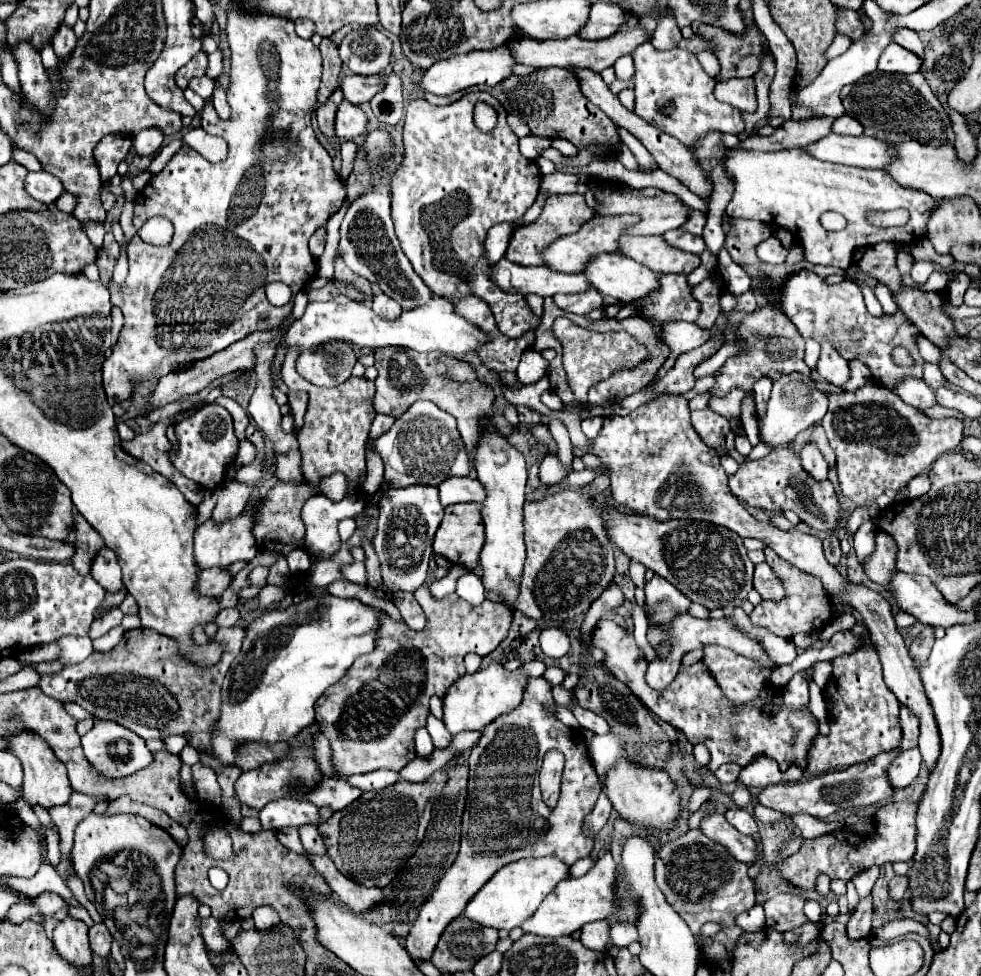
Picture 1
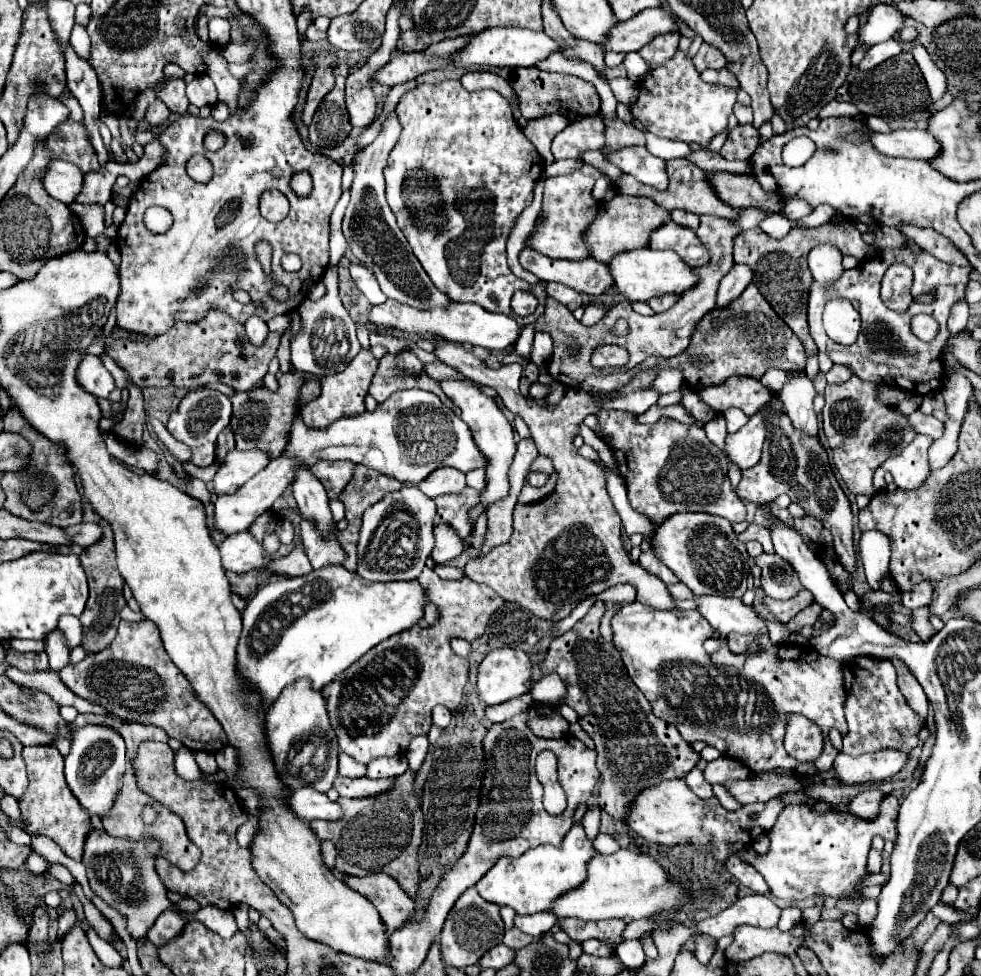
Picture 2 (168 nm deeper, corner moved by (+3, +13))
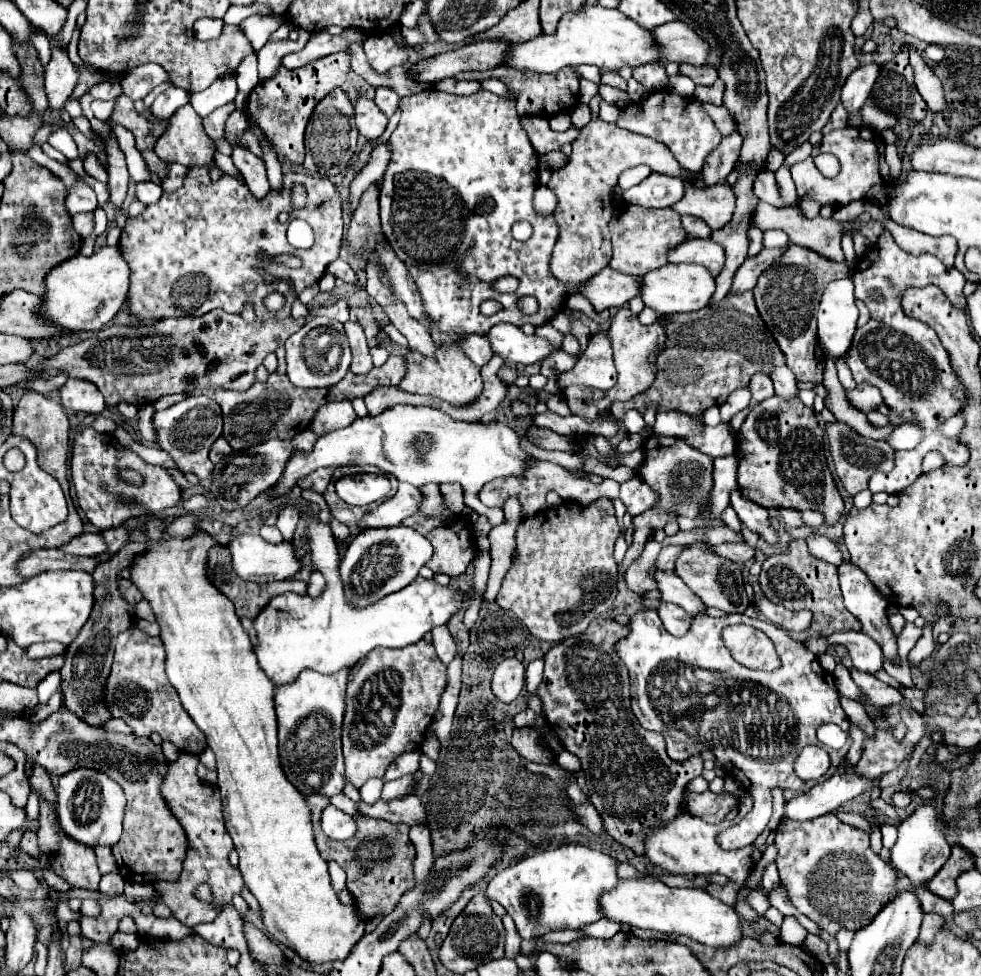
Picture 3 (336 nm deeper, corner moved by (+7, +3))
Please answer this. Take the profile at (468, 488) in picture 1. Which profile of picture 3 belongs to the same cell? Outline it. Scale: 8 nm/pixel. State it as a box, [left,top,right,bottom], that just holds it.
[359,483,421,528]

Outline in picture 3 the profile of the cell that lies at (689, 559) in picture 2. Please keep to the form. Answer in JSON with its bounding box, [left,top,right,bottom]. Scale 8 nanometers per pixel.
[675,542,749,614]

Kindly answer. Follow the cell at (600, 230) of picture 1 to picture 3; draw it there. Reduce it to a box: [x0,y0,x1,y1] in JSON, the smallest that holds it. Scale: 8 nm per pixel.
[609,206,687,274]

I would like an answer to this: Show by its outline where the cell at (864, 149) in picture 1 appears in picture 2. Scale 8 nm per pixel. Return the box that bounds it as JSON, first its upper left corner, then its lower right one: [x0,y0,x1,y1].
[869,130,941,160]

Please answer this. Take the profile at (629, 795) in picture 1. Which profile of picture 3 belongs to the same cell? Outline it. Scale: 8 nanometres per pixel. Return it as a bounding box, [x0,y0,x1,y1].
[645,788,785,906]

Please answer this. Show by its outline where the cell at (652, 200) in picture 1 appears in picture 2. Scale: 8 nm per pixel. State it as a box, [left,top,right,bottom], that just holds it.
[643,158,739,220]

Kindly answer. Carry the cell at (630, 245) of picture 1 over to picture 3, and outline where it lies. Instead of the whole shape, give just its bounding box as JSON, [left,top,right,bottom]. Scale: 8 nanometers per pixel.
[667,238,725,276]

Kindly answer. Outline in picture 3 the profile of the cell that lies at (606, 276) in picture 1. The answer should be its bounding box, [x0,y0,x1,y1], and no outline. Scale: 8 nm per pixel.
[639,264,715,316]

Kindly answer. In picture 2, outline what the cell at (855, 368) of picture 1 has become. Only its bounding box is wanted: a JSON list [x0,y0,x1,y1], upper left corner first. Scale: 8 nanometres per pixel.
[826,366,851,384]

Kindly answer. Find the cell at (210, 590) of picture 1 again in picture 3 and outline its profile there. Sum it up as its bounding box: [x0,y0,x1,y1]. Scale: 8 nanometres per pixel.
[229,534,301,582]

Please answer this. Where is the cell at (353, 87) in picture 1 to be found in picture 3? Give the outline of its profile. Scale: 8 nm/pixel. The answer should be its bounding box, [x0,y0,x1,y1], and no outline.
[407,42,509,84]

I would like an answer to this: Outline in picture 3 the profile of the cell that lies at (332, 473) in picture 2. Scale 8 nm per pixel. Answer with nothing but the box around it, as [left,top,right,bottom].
[299,468,333,494]

